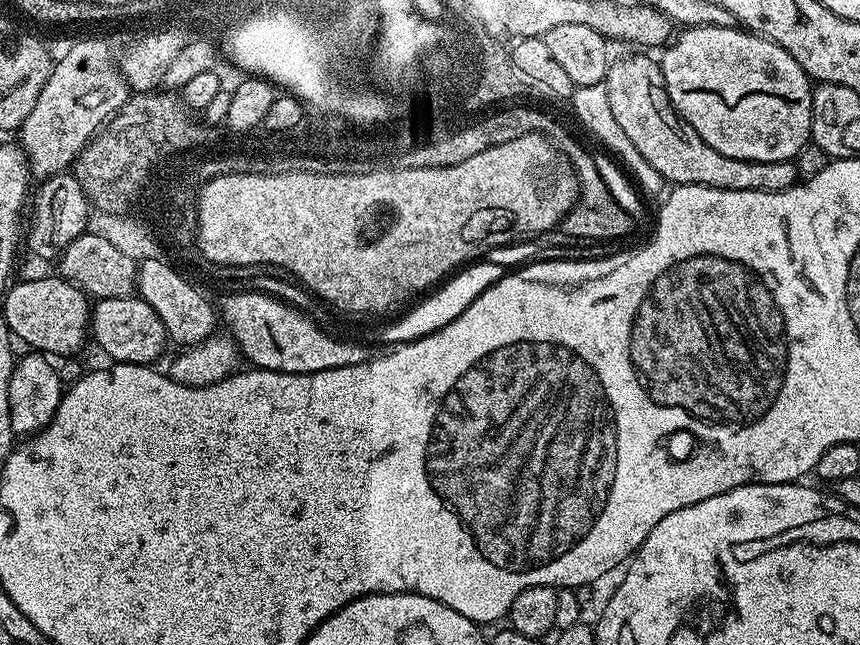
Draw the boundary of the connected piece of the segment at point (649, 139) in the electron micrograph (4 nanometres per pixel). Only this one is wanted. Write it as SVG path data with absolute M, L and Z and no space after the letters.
M648 54L640 55L644 56L628 56L625 60L618 61L617 64L615 61L609 67L606 83L610 94L610 111L614 113L618 126L622 126L622 134L626 134L630 142L634 142L634 150L638 150L638 154L642 154L642 158L646 158L646 162L650 162L650 166L658 170L658 174L665 182L676 186L681 184L706 185L712 189L758 190L759 192L781 192L797 183L798 176L796 176L795 168L797 165L793 161L783 160L782 162L759 164L753 160L735 160L726 154L718 154L718 150L711 148L698 134L698 130L694 130L694 126L681 120L676 113L676 108L668 97L668 91L664 88L659 63L653 57L651 60Z

